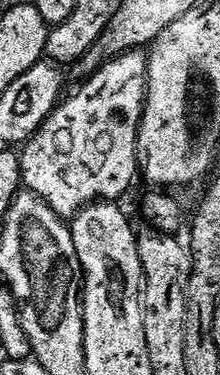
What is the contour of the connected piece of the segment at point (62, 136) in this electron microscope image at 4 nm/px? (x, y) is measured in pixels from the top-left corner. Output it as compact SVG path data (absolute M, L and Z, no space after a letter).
M131 51L122 53L119 57L112 57L105 65L99 67L92 76L85 78L81 82L82 86L74 94L67 96L57 107L50 113L41 127L37 129L33 137L25 142L20 149L20 158L22 164L22 184L29 192L35 193L56 215L63 219L73 219L78 216L78 212L85 209L87 205L98 202L114 203L122 197L134 185L134 180L139 180L140 166L138 163L138 132L142 126L142 112L146 109L146 84L148 83L148 67L150 66L147 54L142 51Z

